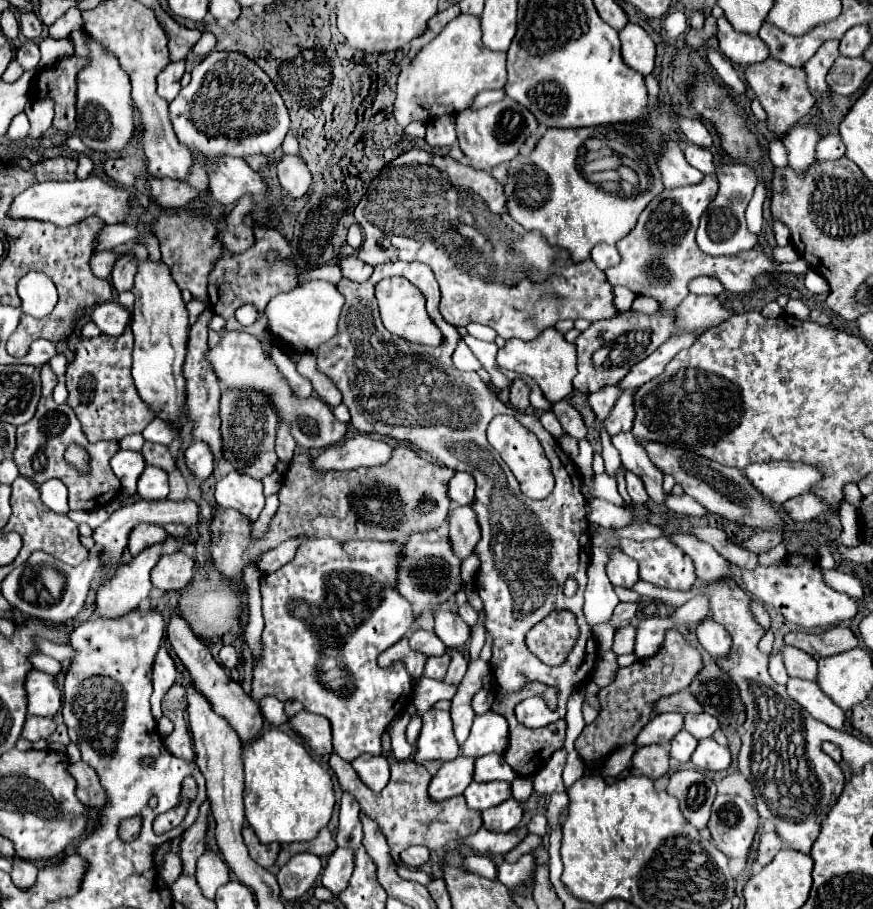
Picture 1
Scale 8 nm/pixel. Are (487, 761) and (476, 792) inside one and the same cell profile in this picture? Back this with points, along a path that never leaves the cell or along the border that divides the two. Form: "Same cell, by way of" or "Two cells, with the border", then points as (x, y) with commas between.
Two cells, with the border (474, 780), (478, 781), (479, 783), (489, 783), (489, 781), (500, 780), (512, 783)

